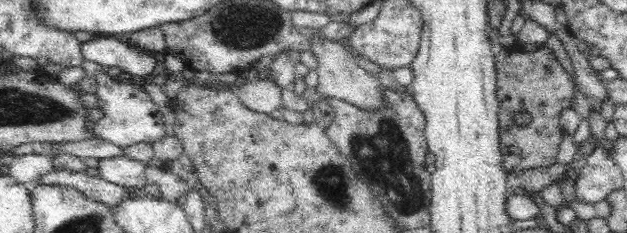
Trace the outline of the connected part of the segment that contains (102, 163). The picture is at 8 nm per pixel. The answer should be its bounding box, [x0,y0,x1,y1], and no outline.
[98,157,146,189]

